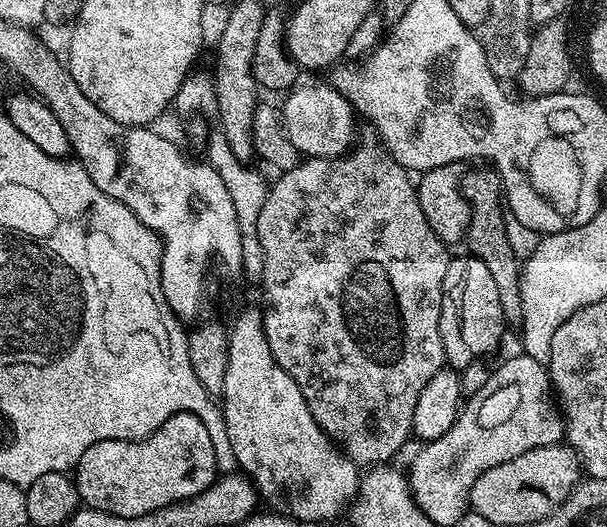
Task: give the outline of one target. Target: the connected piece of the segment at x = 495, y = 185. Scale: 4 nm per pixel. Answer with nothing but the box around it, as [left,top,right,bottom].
[462,165,522,321]

